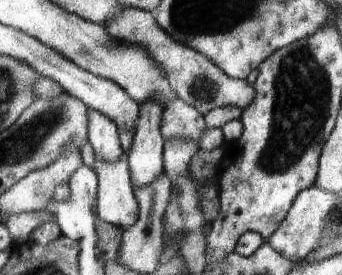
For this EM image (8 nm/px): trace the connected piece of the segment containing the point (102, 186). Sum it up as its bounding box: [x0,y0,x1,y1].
[91,154,139,229]

